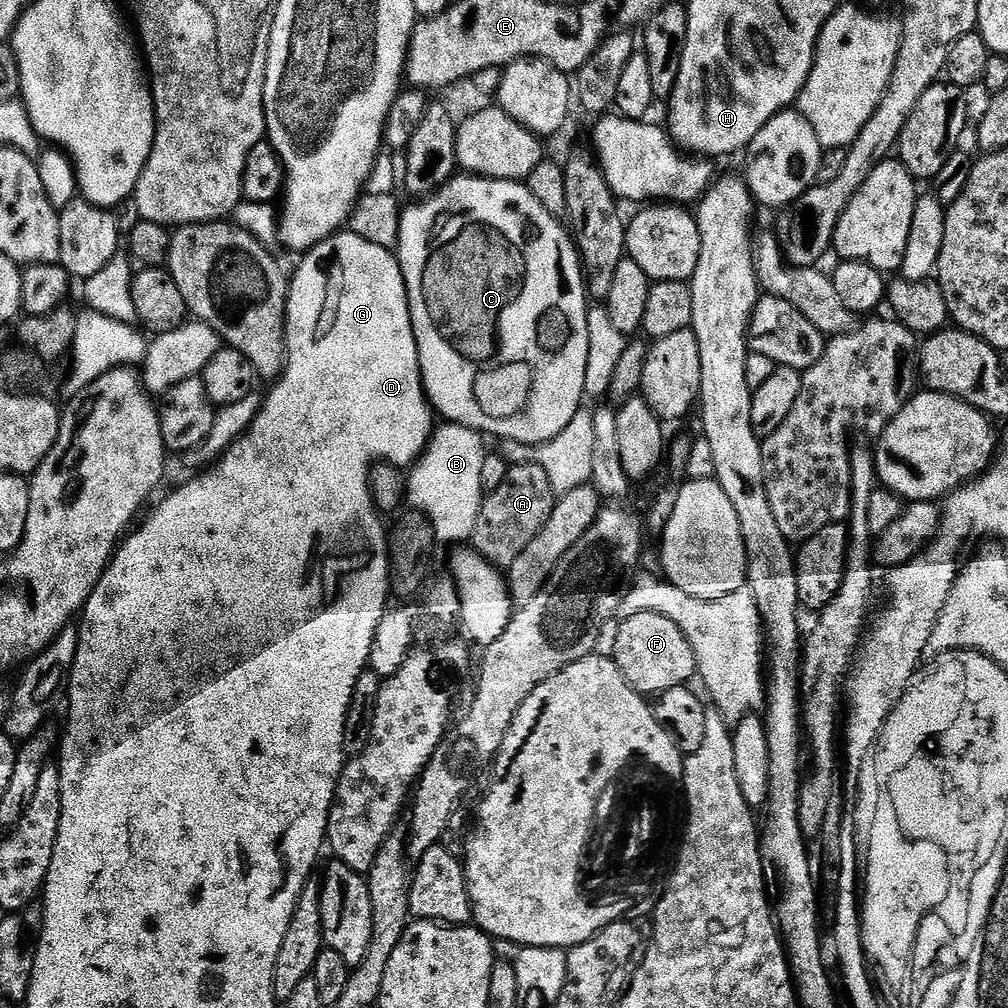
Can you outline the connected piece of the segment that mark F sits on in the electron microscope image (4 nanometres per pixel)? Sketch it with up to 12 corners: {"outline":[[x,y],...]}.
{"outline":[[646,610],[623,619],[612,656],[645,696],[695,677],[677,621]]}

